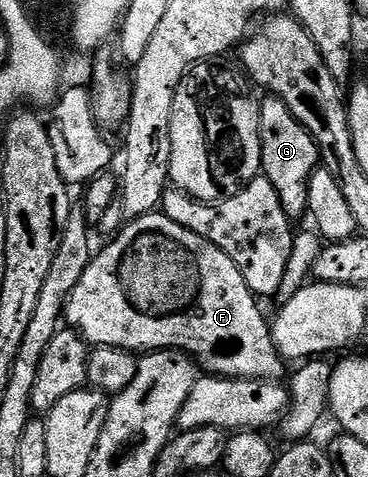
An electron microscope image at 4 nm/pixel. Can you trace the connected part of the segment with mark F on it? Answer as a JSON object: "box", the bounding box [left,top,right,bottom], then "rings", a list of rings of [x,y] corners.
{"box":[63,211,286,381],"rings":[[[154,211],[145,213],[142,217],[132,218],[128,223],[121,226],[119,232],[110,241],[113,242],[98,257],[96,254],[90,260],[89,266],[83,271],[77,286],[71,291],[63,314],[64,320],[76,332],[80,333],[90,346],[123,349],[134,355],[144,355],[158,349],[180,349],[181,352],[189,354],[206,374],[214,377],[250,377],[260,381],[275,381],[284,378],[286,362],[277,352],[270,322],[267,317],[265,321],[260,307],[257,306],[259,304],[258,298],[247,287],[243,275],[239,275],[239,267],[235,267],[235,263],[231,263],[228,255],[219,247],[215,247],[215,243],[211,243],[204,233],[196,233],[179,223],[175,223],[164,211]]]}

